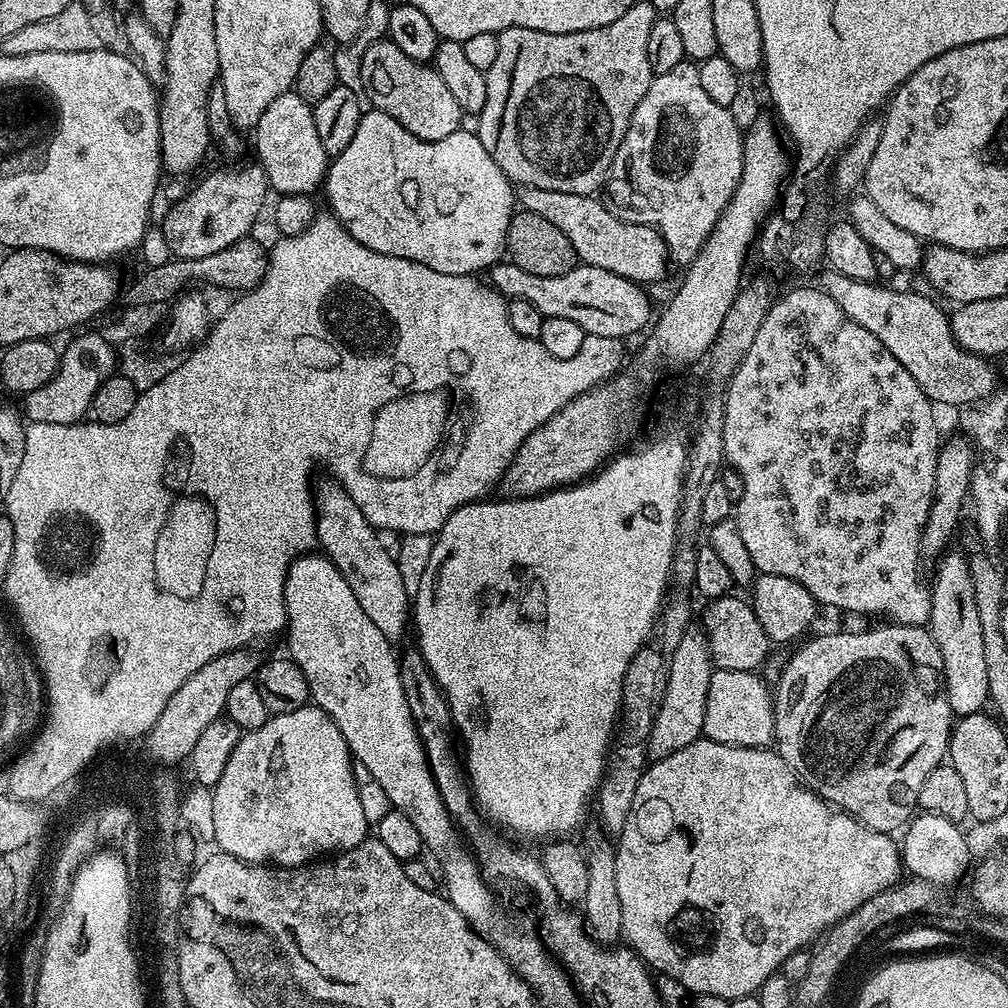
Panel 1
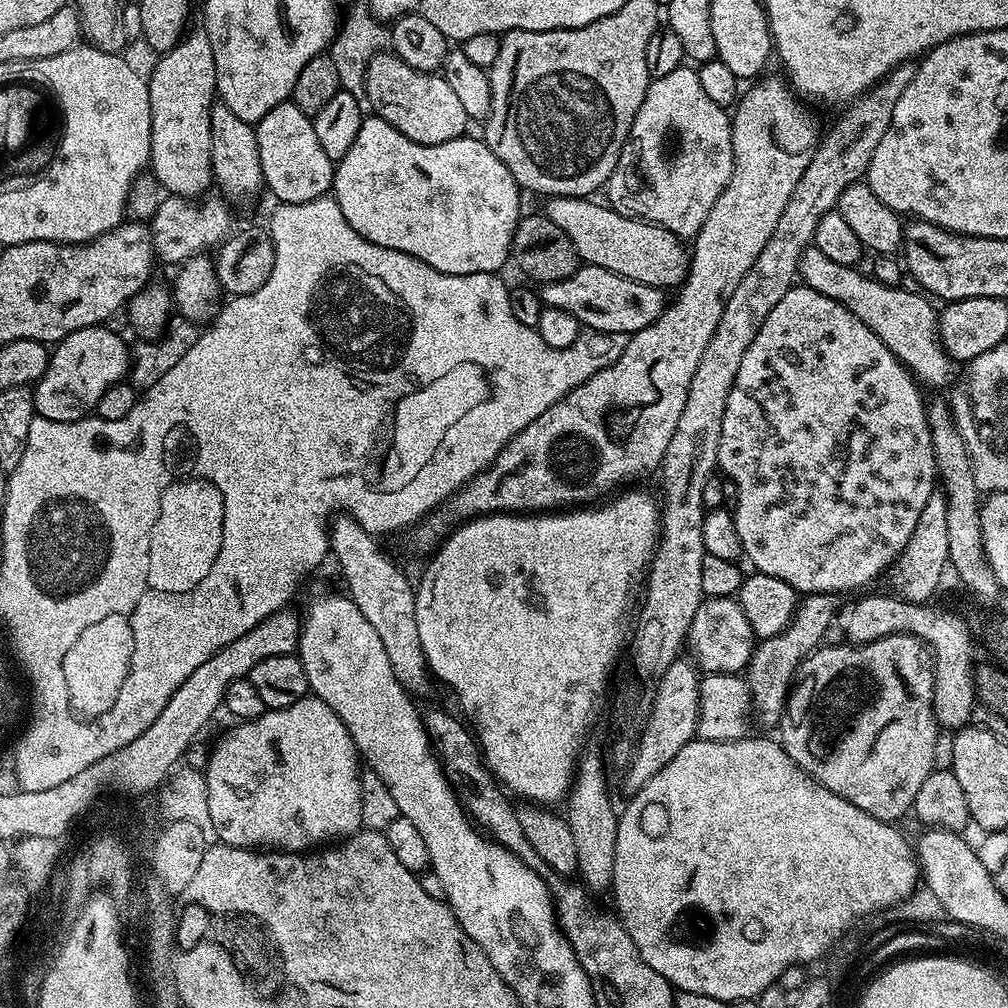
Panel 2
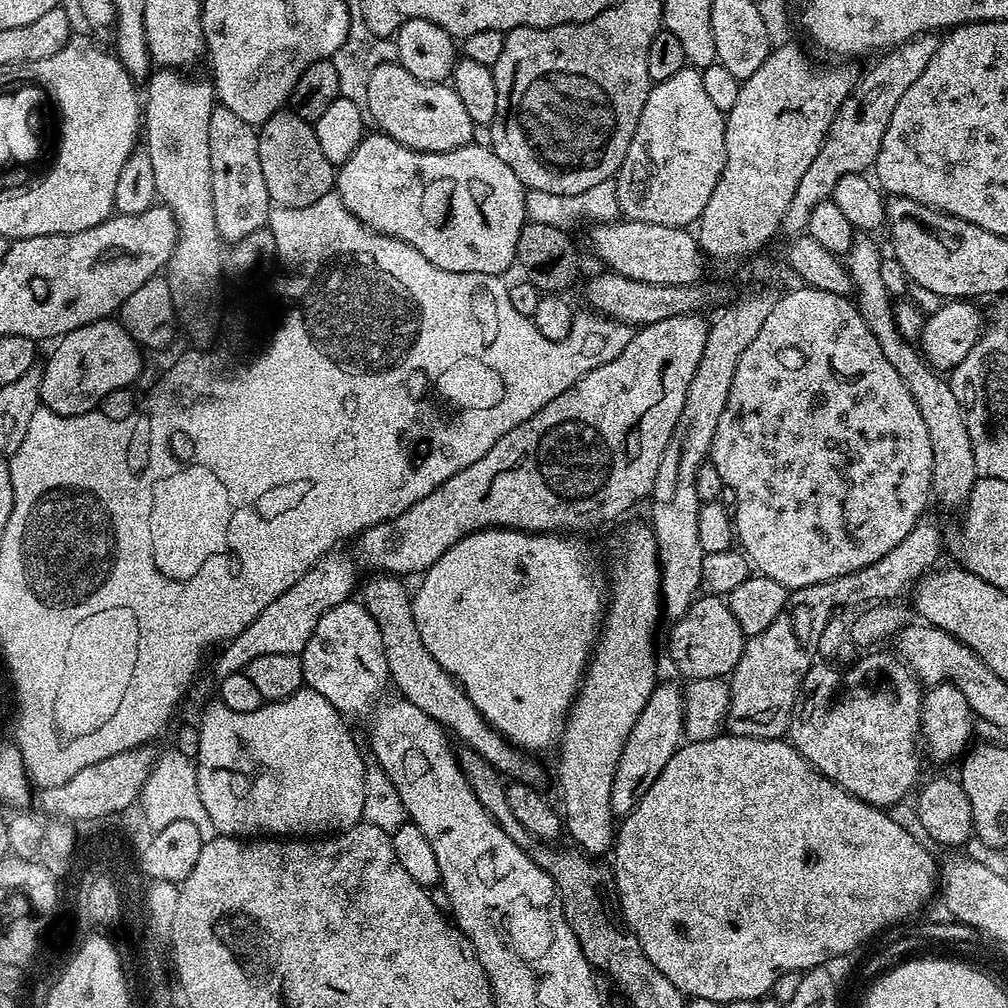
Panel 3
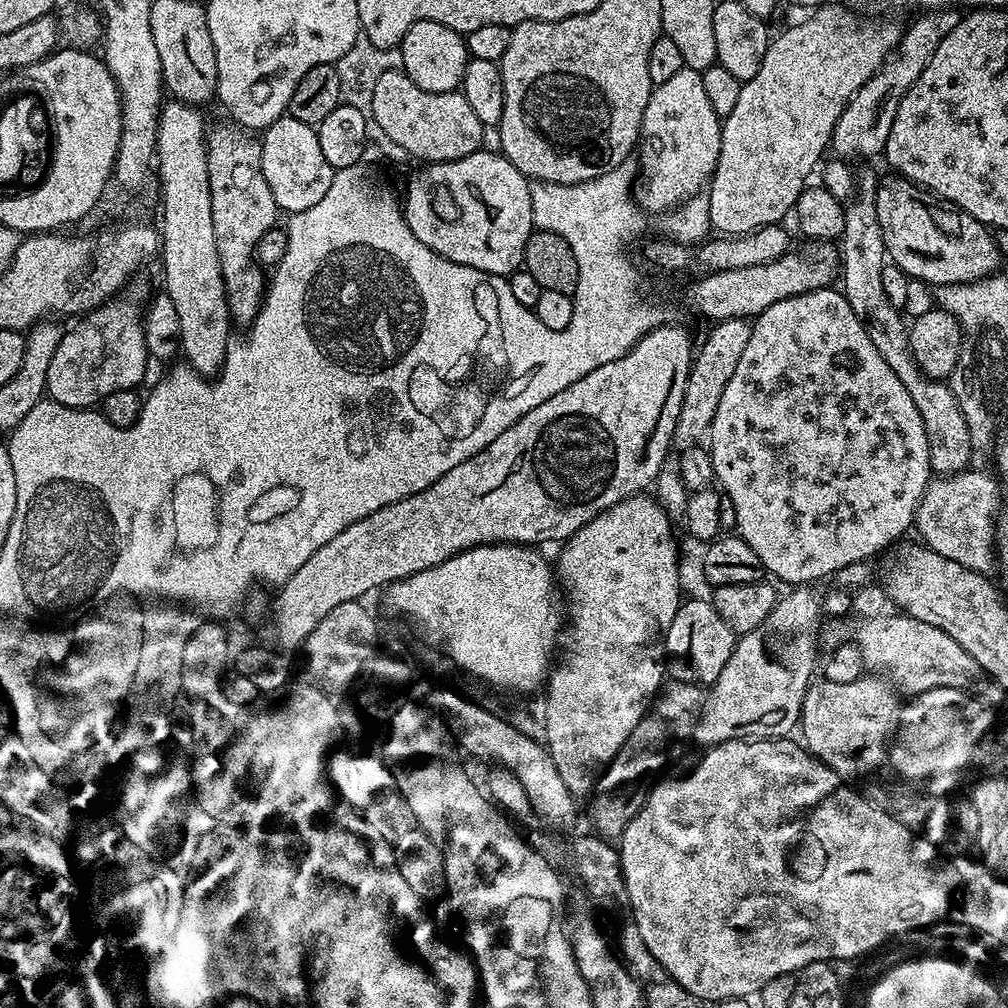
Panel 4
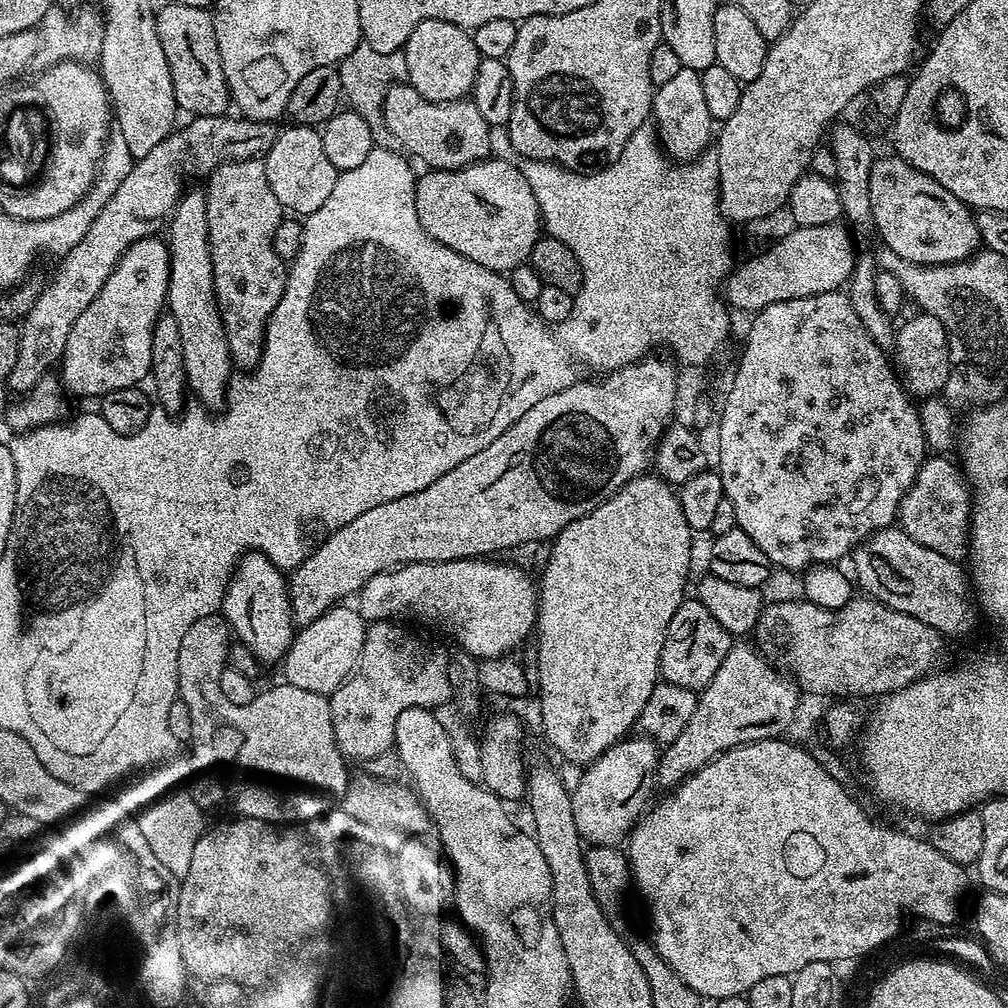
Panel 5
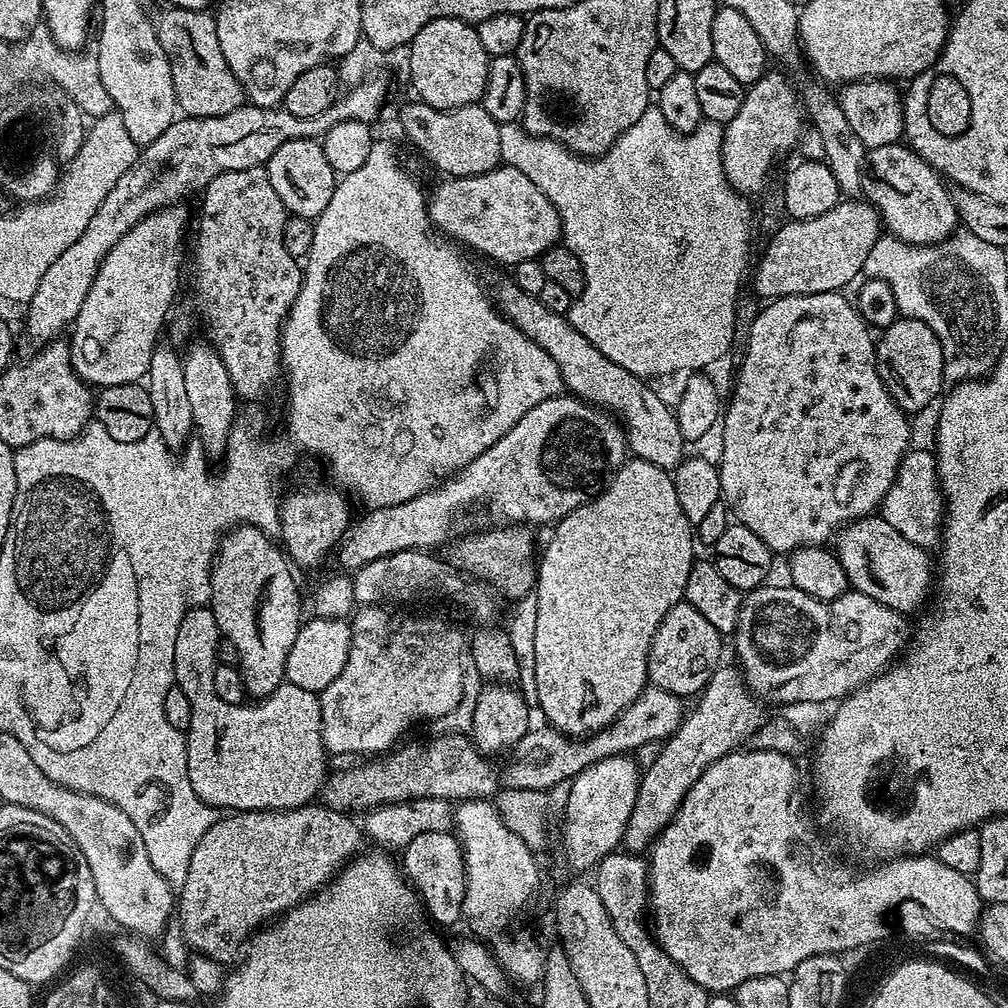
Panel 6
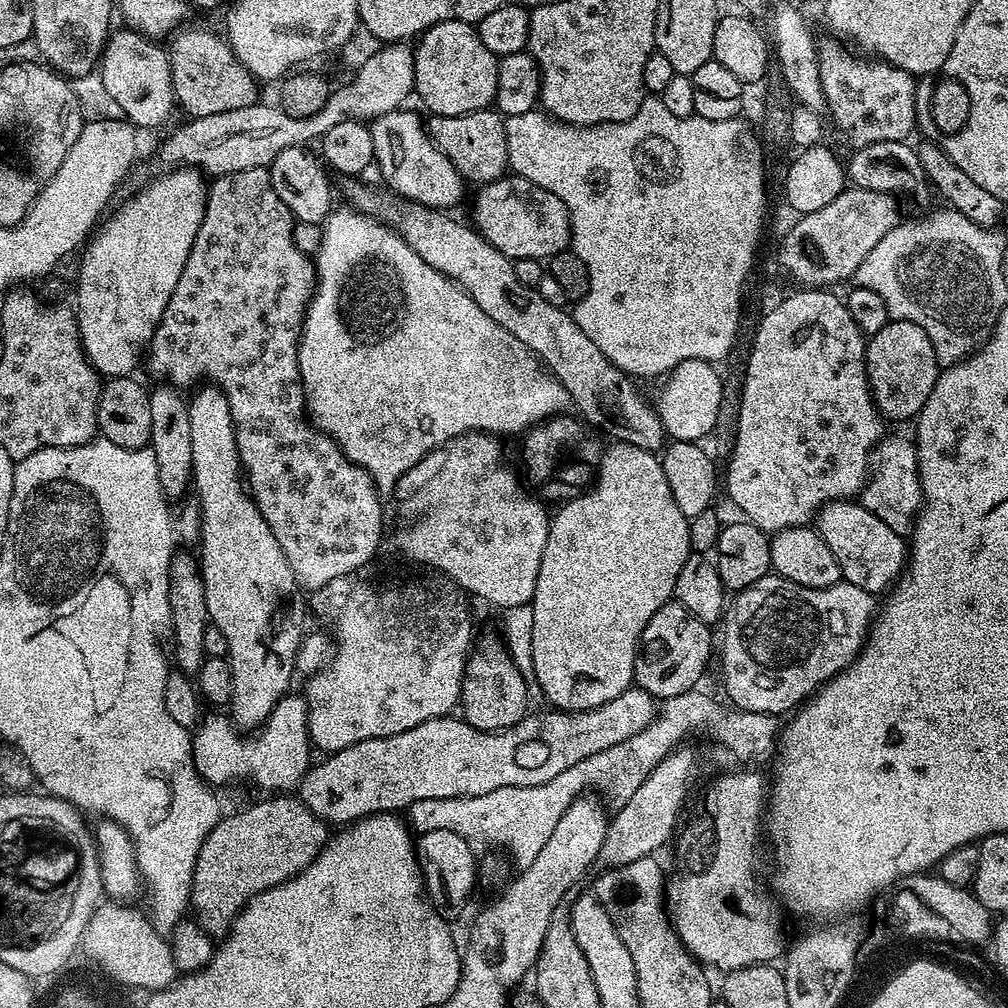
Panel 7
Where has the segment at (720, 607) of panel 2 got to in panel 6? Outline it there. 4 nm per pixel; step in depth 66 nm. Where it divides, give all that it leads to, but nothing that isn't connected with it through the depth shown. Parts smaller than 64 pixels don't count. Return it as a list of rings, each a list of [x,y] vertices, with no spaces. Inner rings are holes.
[[[681,602],[662,618],[648,651],[648,678],[651,687],[670,690],[681,698],[695,697],[704,691],[708,679],[721,667],[720,640],[722,633],[714,630],[694,606]]]

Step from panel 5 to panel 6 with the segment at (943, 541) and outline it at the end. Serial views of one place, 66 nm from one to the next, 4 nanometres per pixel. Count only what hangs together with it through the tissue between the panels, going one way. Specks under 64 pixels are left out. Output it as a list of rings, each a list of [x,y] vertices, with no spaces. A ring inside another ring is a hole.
[[[913,447],[909,451],[900,463],[896,481],[884,495],[878,512],[886,522],[890,522],[890,526],[894,526],[894,530],[902,534],[902,538],[910,538],[910,542],[914,542],[919,548],[932,550],[941,543],[946,505],[944,493],[940,490],[940,479],[936,473],[936,458],[929,449],[927,452],[924,448]]]

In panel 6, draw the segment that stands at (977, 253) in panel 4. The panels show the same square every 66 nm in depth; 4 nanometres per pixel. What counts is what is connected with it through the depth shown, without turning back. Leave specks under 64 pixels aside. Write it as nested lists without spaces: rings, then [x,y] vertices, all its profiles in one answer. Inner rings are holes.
[[[907,143],[869,148],[864,153],[862,182],[860,183],[863,199],[876,208],[876,211],[880,213],[883,227],[897,240],[907,244],[939,244],[941,240],[957,231],[956,207],[952,201],[951,191],[944,187],[946,184],[940,173],[935,172],[916,151],[908,147]]]

